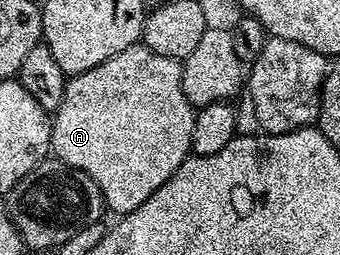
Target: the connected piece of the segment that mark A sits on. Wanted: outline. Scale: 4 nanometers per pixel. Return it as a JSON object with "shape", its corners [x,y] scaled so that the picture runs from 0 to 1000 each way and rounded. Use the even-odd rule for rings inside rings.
{"shape":[[[409,165],[376,180],[376,196],[353,196],[353,212],[329,212],[318,243],[294,243],[294,259],[271,259],[271,275],[247,275],[235,294],[197,310],[188,384],[171,427],[153,443],[147,576],[168,624],[188,631],[200,651],[232,659],[300,733],[300,796],[321,827],[326,816],[329,827],[347,831],[344,839],[368,839],[435,792],[435,776],[447,776],[447,761],[459,761],[459,745],[471,745],[471,729],[482,729],[482,714],[494,714],[494,698],[506,698],[506,682],[518,682],[518,667],[541,639],[547,616],[562,608],[559,561],[574,435],[571,412],[553,400],[535,349],[535,251],[506,227],[482,227],[482,212],[435,196],[426,173]]]}

